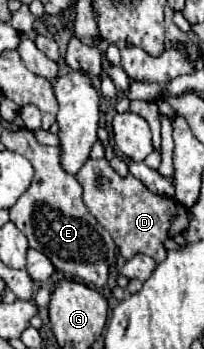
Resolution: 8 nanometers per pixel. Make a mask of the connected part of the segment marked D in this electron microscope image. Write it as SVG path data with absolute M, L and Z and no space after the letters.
M105 158L89 160L77 172L83 186L83 200L97 222L113 236L123 258L133 258L135 254L147 254L155 262L165 260L163 242L187 228L187 208L173 198L151 194L139 180L131 174L121 178Z

